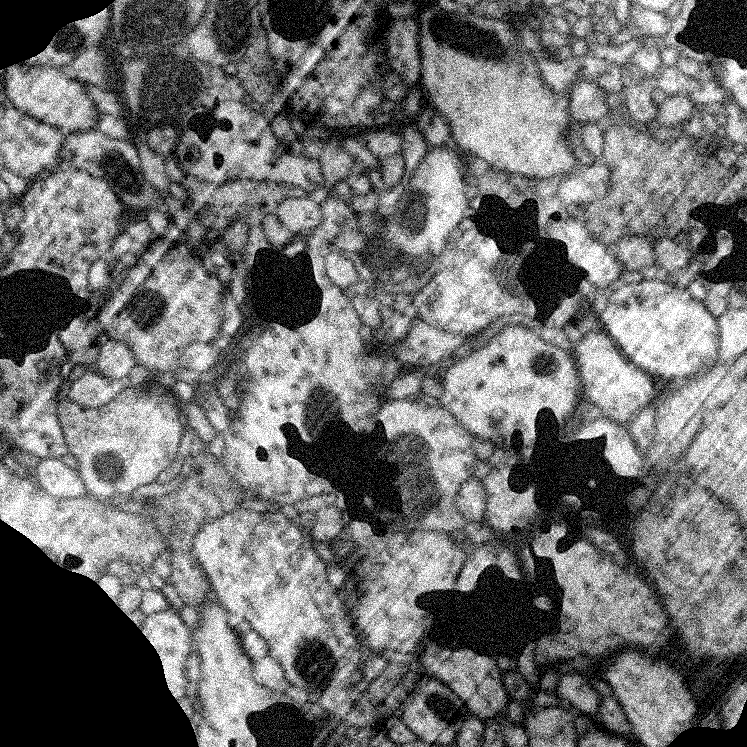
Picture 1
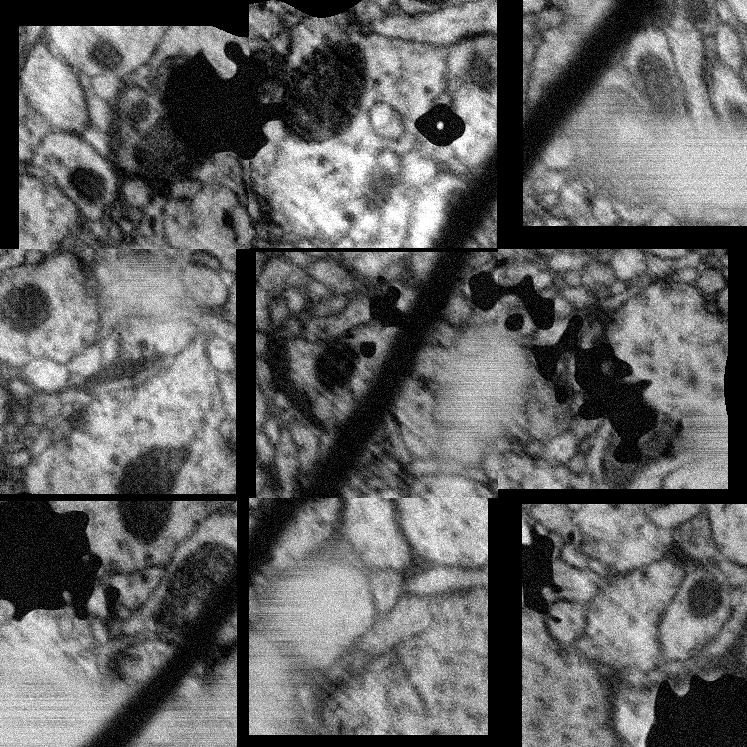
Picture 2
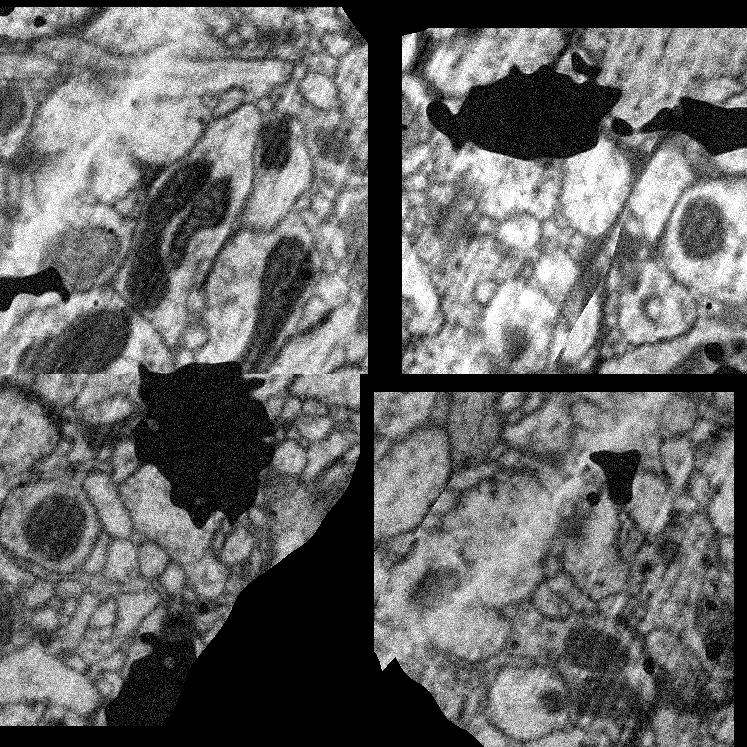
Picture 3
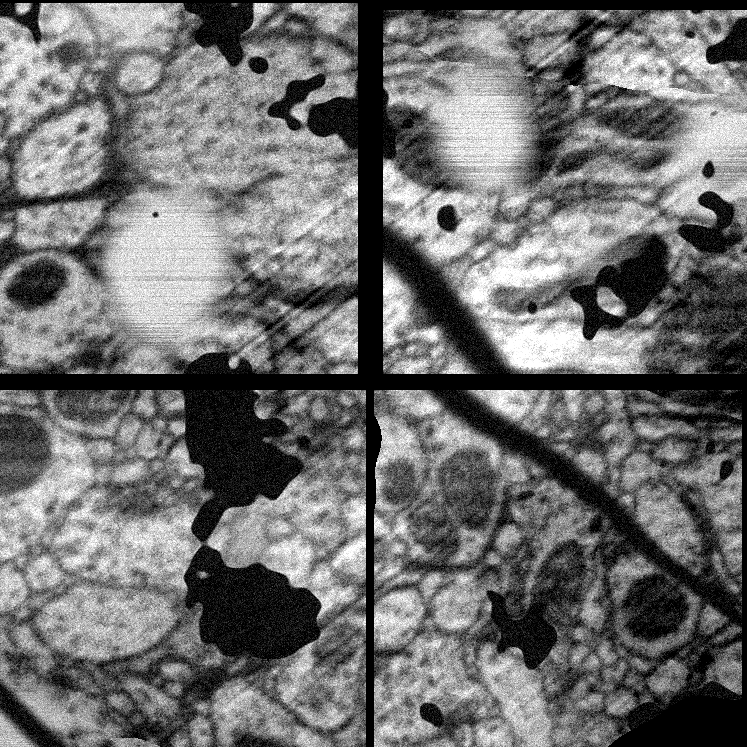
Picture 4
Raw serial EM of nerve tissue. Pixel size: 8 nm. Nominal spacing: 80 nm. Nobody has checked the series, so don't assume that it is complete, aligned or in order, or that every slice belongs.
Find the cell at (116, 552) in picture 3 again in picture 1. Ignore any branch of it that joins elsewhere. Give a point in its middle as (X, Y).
(115, 361)

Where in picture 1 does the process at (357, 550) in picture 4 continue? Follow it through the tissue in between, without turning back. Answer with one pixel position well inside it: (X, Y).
(635, 253)

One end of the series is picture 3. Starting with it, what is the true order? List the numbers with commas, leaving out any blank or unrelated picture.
3, 4, 2, 1

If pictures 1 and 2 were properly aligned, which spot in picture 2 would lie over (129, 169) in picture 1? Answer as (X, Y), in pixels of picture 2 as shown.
(105, 202)

